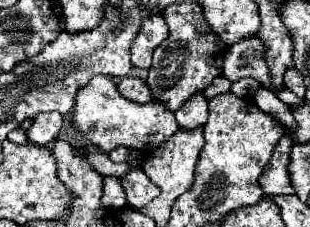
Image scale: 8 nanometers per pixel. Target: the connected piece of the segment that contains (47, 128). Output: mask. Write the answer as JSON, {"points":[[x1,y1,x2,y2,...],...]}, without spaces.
{"points":[[56,113,36,115,32,123,32,133,28,133,28,139,36,145,48,145,58,137,60,127,62,127,62,115,56,115]]}

